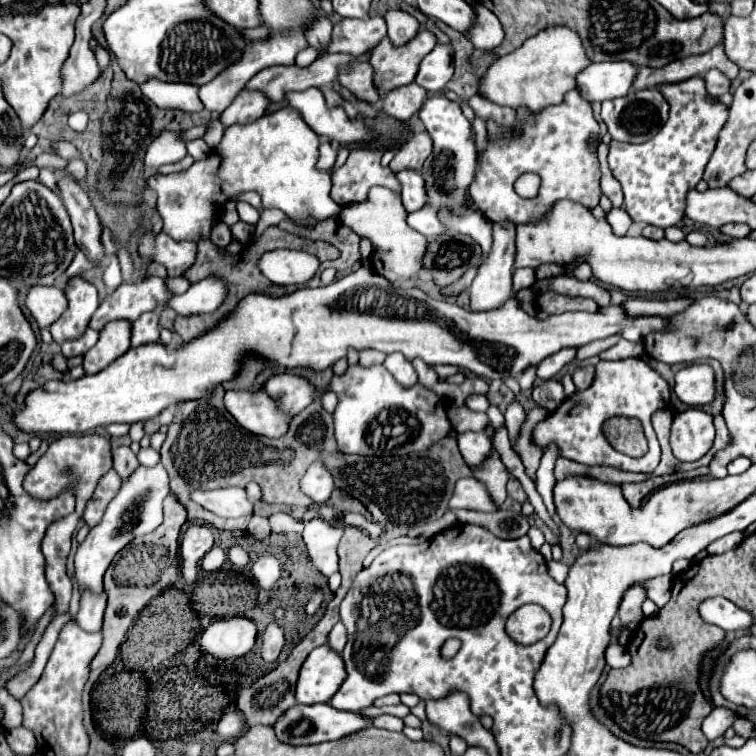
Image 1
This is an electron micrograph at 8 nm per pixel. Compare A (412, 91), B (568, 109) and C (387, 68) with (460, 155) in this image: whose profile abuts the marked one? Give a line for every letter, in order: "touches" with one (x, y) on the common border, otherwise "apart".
A: touches (421, 105)
B: touches (474, 178)
C: apart

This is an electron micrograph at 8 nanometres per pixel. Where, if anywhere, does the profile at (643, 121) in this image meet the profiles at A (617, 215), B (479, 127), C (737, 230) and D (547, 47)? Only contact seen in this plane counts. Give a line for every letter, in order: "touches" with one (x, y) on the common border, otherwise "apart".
A: apart
B: apart
C: apart
D: apart

